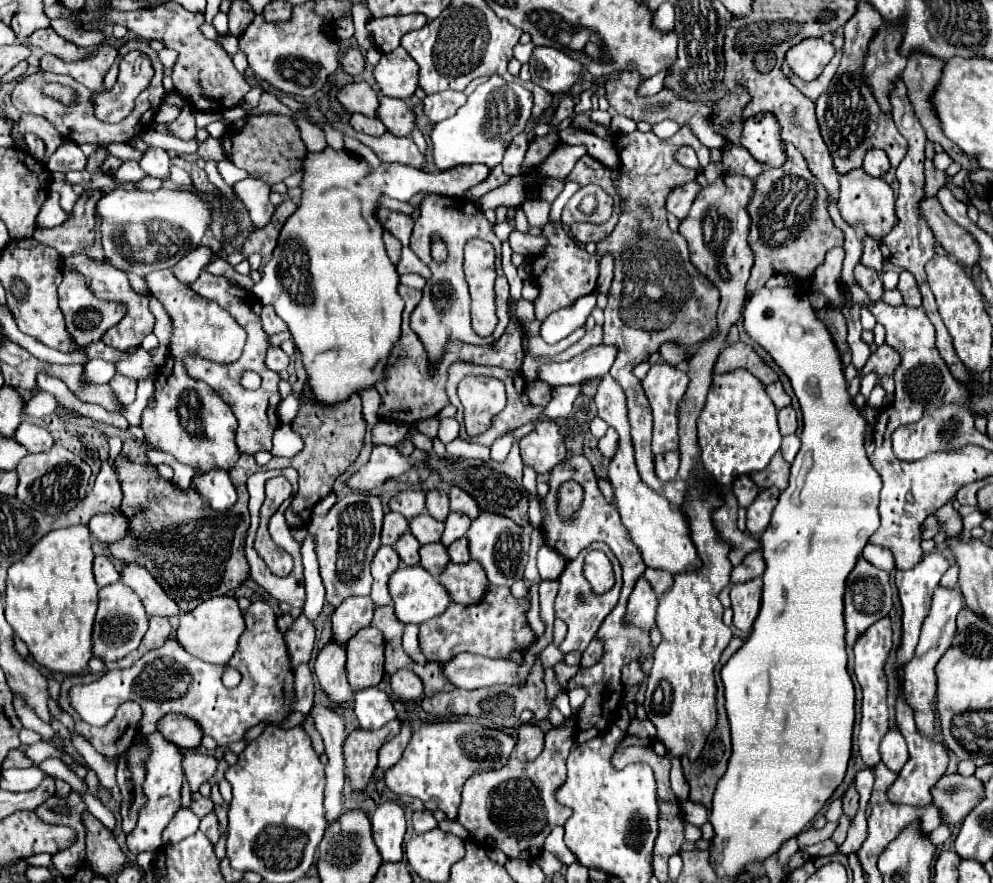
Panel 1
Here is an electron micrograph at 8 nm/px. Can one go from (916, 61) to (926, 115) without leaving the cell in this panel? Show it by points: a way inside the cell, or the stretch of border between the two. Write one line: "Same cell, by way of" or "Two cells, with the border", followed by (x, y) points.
Same cell, by way of (917, 88)

